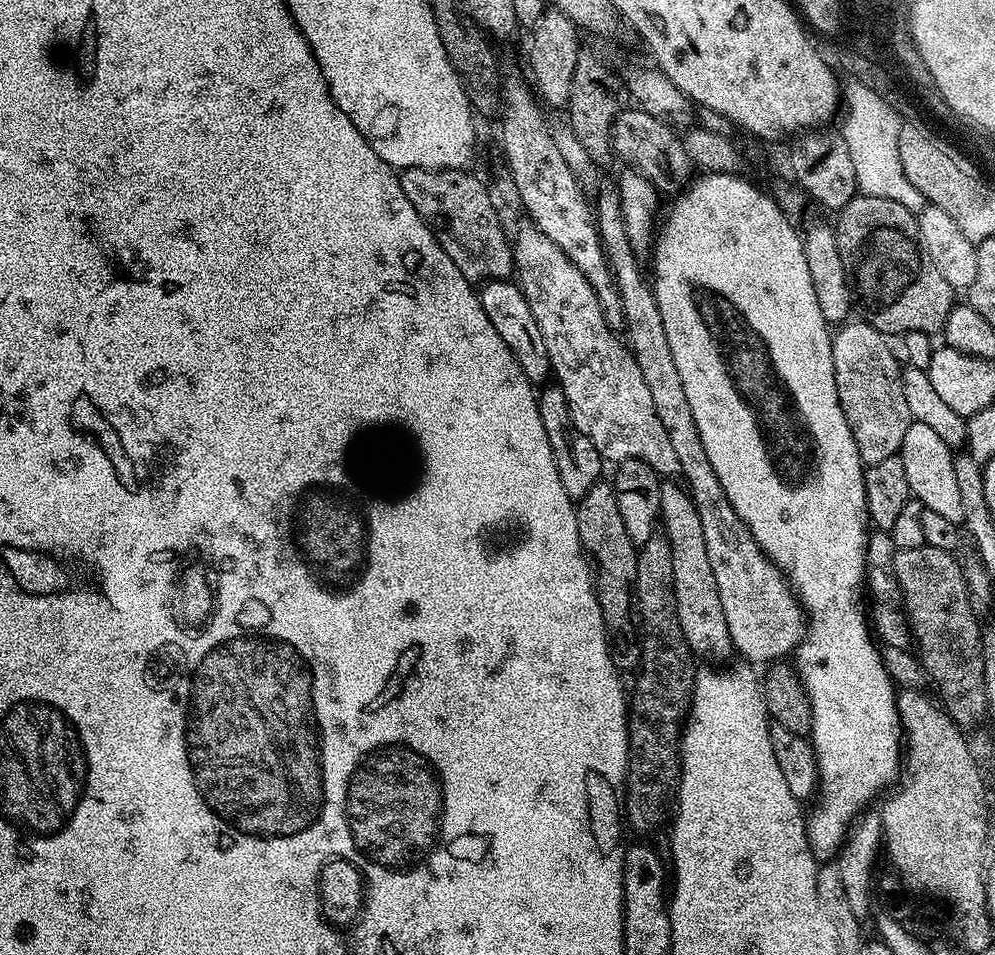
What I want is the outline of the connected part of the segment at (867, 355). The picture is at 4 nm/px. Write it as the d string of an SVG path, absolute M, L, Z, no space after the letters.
M852 320L841 325L835 331L832 340L831 356L834 358L835 386L838 388L839 404L842 406L851 433L854 434L860 460L866 466L897 455L904 442L906 431L913 422L910 406L907 405L901 386L902 366L899 357L896 358L888 343L890 342L887 335L865 320L858 322Z

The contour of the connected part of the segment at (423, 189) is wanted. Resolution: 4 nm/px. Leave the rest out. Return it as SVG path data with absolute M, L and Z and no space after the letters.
M406 168L399 173L399 178L406 198L410 198L410 206L418 210L422 222L426 222L442 250L446 250L450 262L462 270L473 286L483 286L490 280L506 280L513 275L514 244L494 212L489 185L470 173L468 170Z

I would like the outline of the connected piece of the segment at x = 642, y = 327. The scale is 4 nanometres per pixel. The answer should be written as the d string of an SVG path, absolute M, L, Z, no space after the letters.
M608 184L602 185L596 200L594 196L594 215L600 245L622 298L624 328L628 332L627 347L638 362L638 370L642 370L642 378L646 378L646 386L653 395L655 414L669 435L670 446L677 452L681 477L683 481L686 480L685 485L701 519L706 555L713 568L733 651L752 664L779 661L795 651L797 644L803 643L807 635L803 605L795 596L784 572L762 551L745 523L738 518L737 511L718 482L718 476L714 474L682 387L682 374L678 374L674 354L670 354L670 342L666 342L666 330L662 326L656 294L652 291L645 269L644 272L640 269L641 261L630 246L620 193L613 185L612 188Z

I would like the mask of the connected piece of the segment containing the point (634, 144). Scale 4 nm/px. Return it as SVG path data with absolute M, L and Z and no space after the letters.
M641 110L632 111L621 112L612 125L613 153L628 163L625 165L643 174L658 190L664 190L668 183L687 185L693 179L694 165L686 152L681 133L658 117Z

